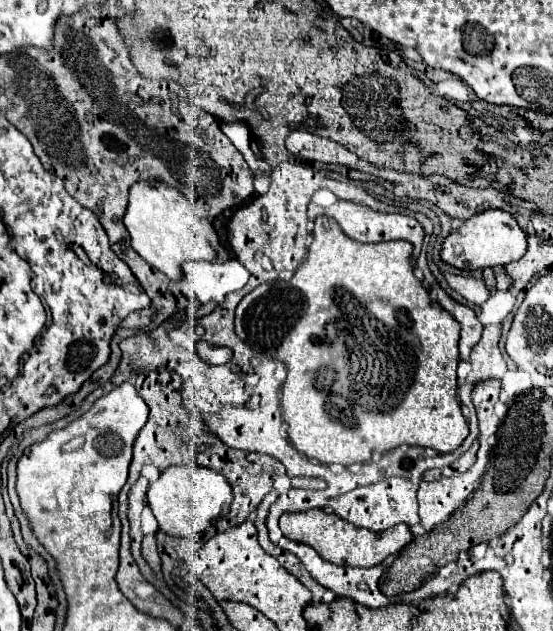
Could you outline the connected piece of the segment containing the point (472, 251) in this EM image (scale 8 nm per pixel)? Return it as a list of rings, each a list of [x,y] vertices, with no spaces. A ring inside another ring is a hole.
[[[486,209],[484,213],[468,219],[464,227],[450,233],[450,237],[442,245],[442,259],[458,269],[482,269],[518,261],[524,257],[526,247],[526,233],[510,213],[502,209]],[[456,247],[460,247],[460,253],[456,253]]]

